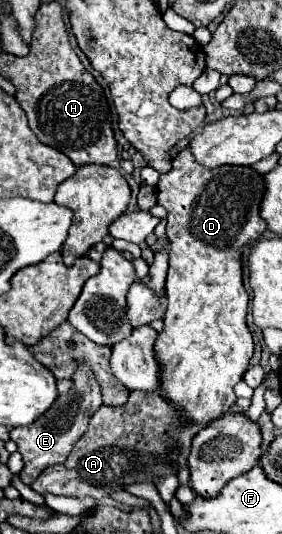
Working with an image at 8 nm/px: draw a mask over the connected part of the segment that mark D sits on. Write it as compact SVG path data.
M184 147L176 159L172 159L172 169L168 173L160 175L160 181L156 185L156 195L158 195L158 203L162 207L166 207L168 211L168 225L166 225L166 235L168 235L168 277L166 277L166 313L164 313L164 329L162 333L158 333L158 339L154 343L154 353L156 359L160 363L160 389L158 393L162 397L166 397L176 411L180 413L180 417L188 423L198 423L198 425L208 425L212 419L222 417L226 411L230 411L230 407L236 403L236 395L234 395L234 385L242 379L244 371L248 369L248 361L254 353L254 343L252 343L252 335L250 329L246 327L246 313L248 313L248 293L242 285L242 247L250 241L250 239L260 239L260 235L266 229L264 219L260 217L260 203L262 203L262 193L264 193L264 181L262 175L252 171L250 167L218 167L218 169L204 169L200 167L194 159L192 153L188 151L188 147Z

